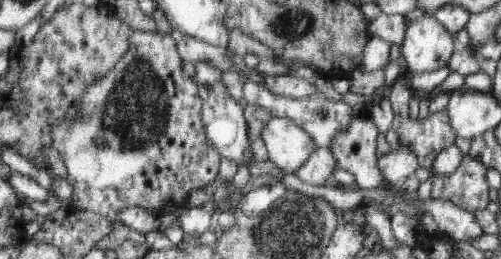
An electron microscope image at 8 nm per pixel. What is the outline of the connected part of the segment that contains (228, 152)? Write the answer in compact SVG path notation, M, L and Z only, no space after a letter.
M205 60L195 65L195 83L198 85L200 98L203 100L201 107L201 119L203 127L211 144L214 154L236 161L237 165L245 165L248 168L250 161L254 160L254 152L251 153L252 142L248 141L246 133L246 120L244 110L238 102L230 97L228 89L221 81L222 71L208 64Z

